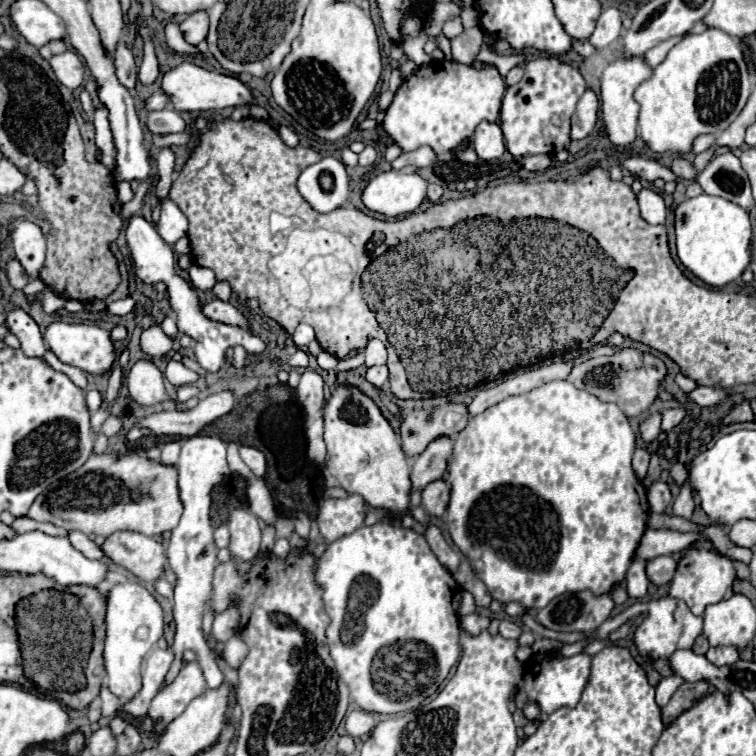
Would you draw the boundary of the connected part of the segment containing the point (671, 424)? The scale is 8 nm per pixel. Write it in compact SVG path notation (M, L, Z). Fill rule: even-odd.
M674 408L674 410L664 410L662 412L662 430L664 432L670 432L670 430L674 430L684 418L686 418L686 414L688 414L688 410L686 408Z

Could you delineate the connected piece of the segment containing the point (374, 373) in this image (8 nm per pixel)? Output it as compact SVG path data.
M370 366L366 372L366 380L372 382L376 388L382 388L388 382L388 368L386 366Z

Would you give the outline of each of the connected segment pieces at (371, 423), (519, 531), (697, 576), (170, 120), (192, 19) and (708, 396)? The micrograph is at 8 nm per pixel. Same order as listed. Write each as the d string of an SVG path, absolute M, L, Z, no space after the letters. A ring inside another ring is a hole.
M338 386L330 396L324 406L324 440L328 456L322 472L328 488L344 488L348 494L360 494L370 508L410 514L412 482L406 454L378 406L358 388Z
M552 380L546 382L528 394L510 396L490 408L486 408L482 414L474 416L468 426L458 432L454 442L454 452L450 458L448 478L450 484L450 502L446 508L446 524L450 530L450 536L454 544L460 548L460 552L470 560L476 576L486 584L492 598L496 598L500 604L506 602L520 602L526 608L544 608L552 598L564 594L564 592L580 592L580 590L592 590L594 594L606 594L616 582L622 582L626 578L628 566L632 564L632 554L636 552L640 538L648 524L648 500L646 500L646 488L640 488L642 482L636 478L632 470L632 454L636 448L636 436L628 424L628 418L620 408L612 402L600 402L596 396L576 388L568 380Z
M690 548L678 562L678 570L674 580L670 582L670 596L684 600L688 608L700 616L706 606L716 604L724 598L726 590L734 582L734 562L716 550L704 550L704 548Z
M164 108L160 112L150 112L146 124L148 124L150 132L154 132L154 134L174 134L174 132L186 130L184 118L170 108Z
M194 12L194 14L190 14L184 22L180 22L180 30L184 32L186 42L196 46L208 34L208 14L206 12Z
M700 386L694 392L688 394L688 398L692 402L696 402L698 406L716 406L720 404L724 398L728 396L728 390L722 388L708 388L708 386Z

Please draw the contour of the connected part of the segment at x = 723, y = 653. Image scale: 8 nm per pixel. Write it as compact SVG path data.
M716 646L716 648L710 648L706 652L706 658L716 666L734 664L738 660L738 650L732 648L732 646Z

